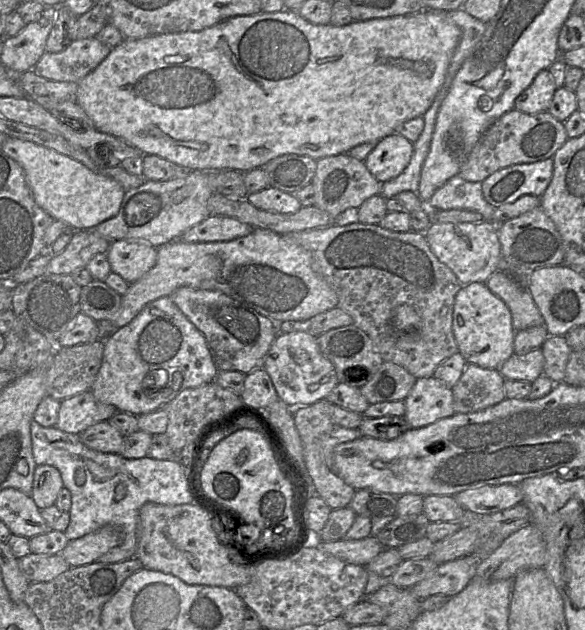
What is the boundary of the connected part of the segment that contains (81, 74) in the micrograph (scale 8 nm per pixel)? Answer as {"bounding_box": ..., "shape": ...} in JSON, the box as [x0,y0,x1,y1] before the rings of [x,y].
{"bounding_box":[33,37,111,83],"shape":[[[96,37],[74,40],[60,52],[45,52],[33,69],[52,81],[79,83],[108,56],[111,49]]]}

